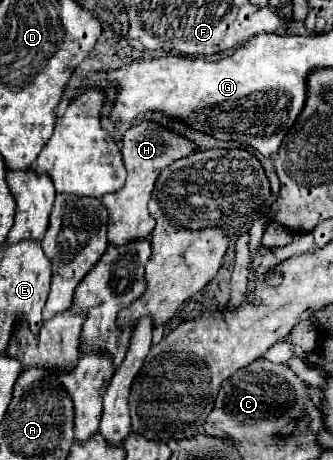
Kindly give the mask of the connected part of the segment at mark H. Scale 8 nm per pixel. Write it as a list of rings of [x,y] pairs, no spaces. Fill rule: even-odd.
[[[142,120],[138,124],[134,124],[122,140],[122,158],[124,158],[124,166],[128,172],[126,184],[120,192],[112,194],[112,196],[104,196],[102,204],[108,210],[108,244],[110,246],[122,246],[134,240],[144,240],[150,236],[150,232],[154,230],[152,216],[148,214],[148,200],[150,194],[154,190],[154,182],[158,178],[158,174],[172,164],[174,160],[180,160],[188,154],[194,152],[194,144],[174,132],[166,132],[160,124]]]

